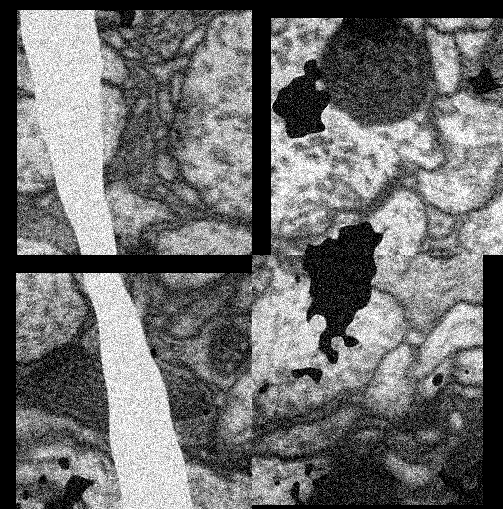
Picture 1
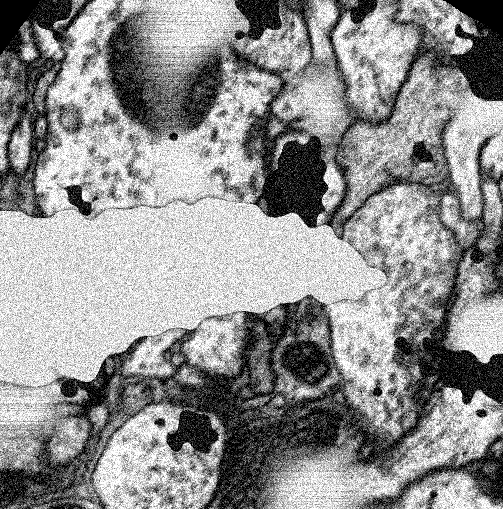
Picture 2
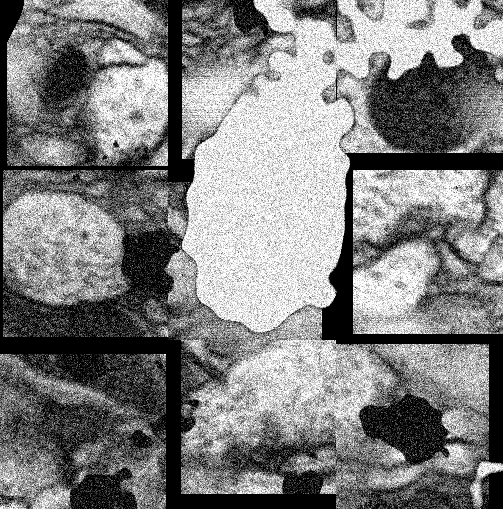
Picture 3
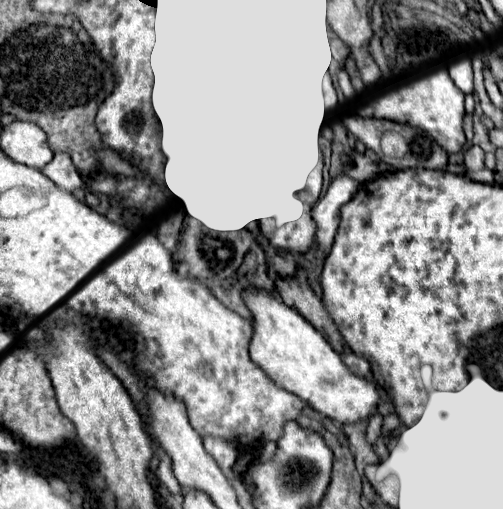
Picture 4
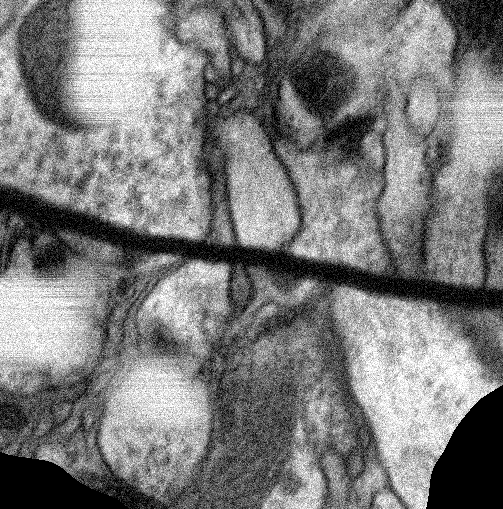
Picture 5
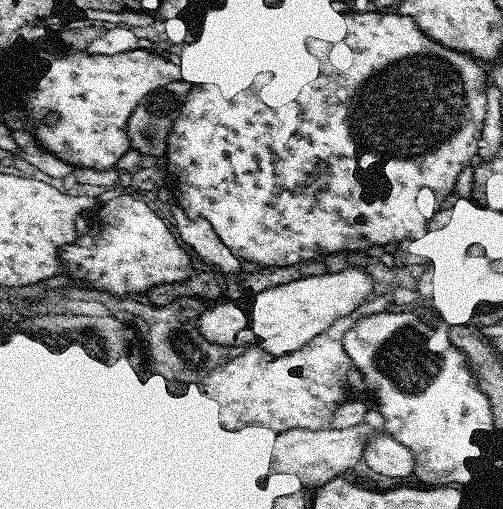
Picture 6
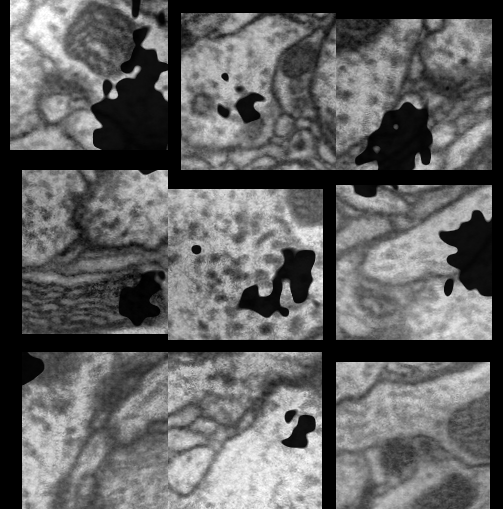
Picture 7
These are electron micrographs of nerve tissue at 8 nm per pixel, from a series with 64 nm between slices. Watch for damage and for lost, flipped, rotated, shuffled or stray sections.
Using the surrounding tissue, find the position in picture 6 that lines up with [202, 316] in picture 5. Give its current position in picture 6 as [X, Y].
[130, 261]

